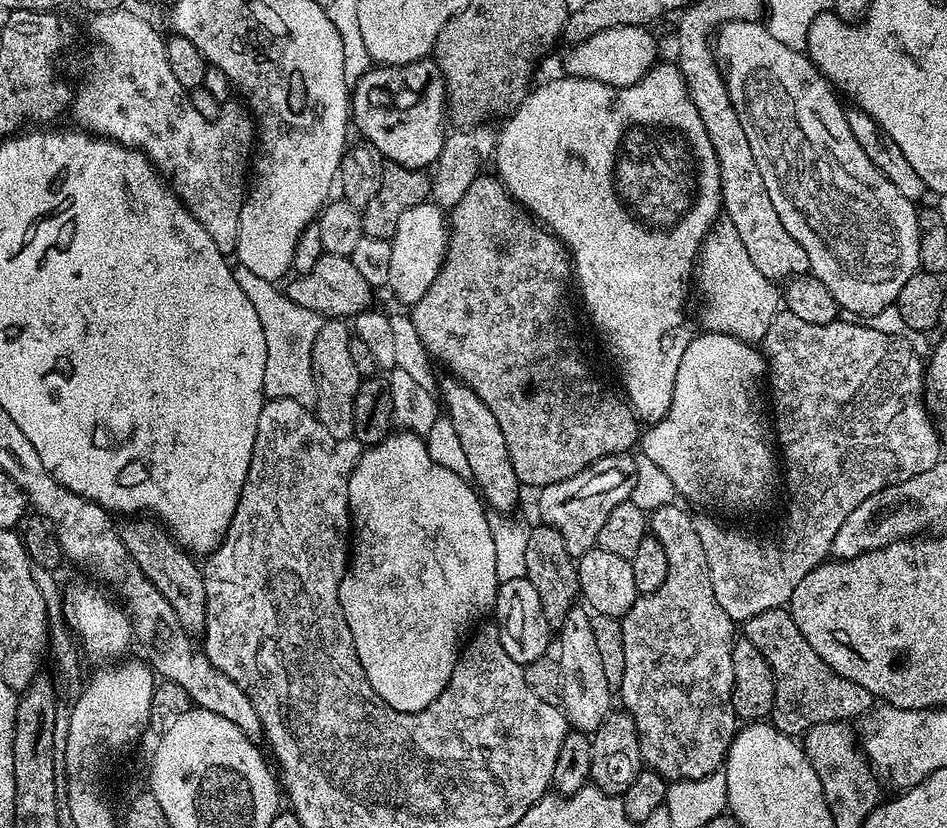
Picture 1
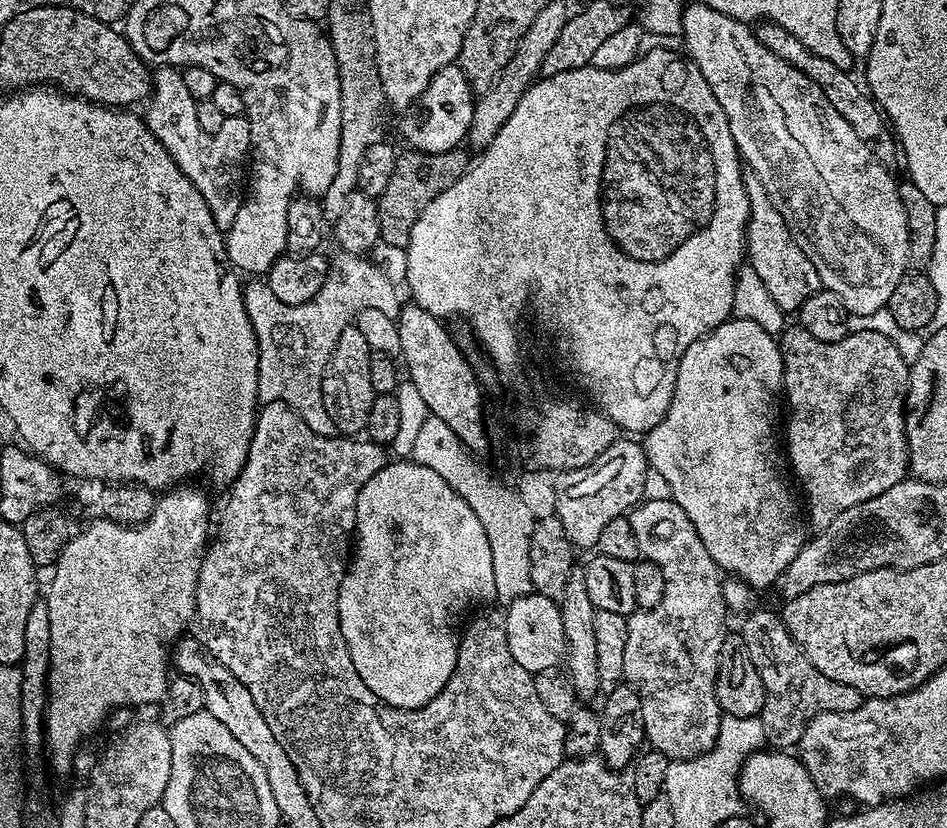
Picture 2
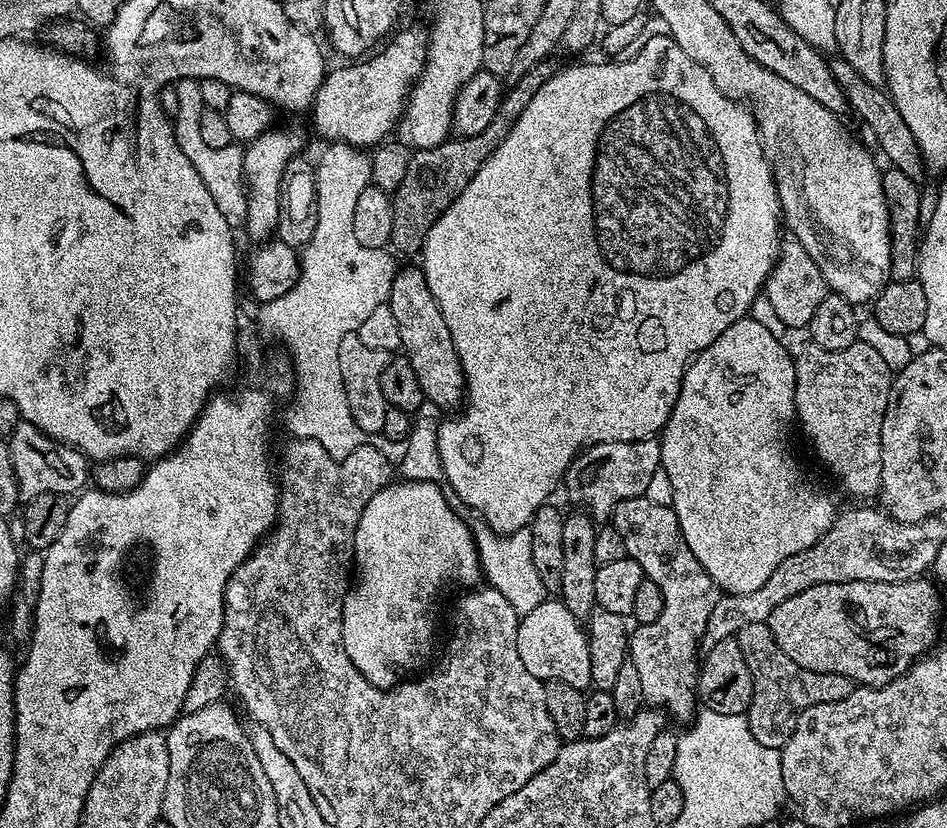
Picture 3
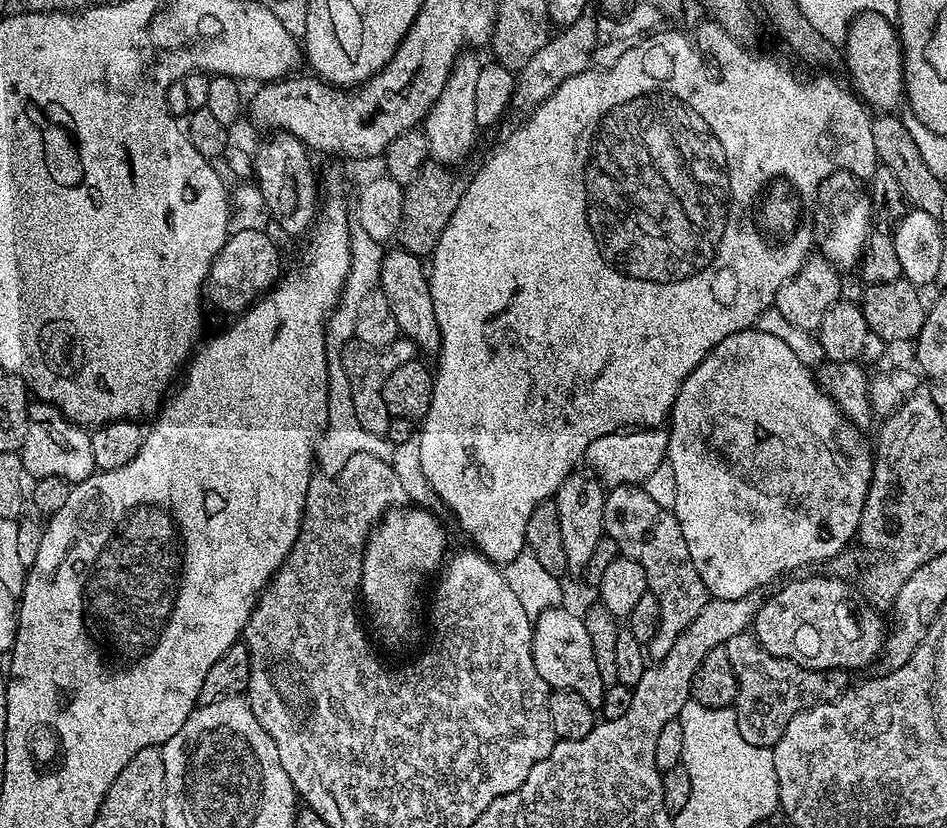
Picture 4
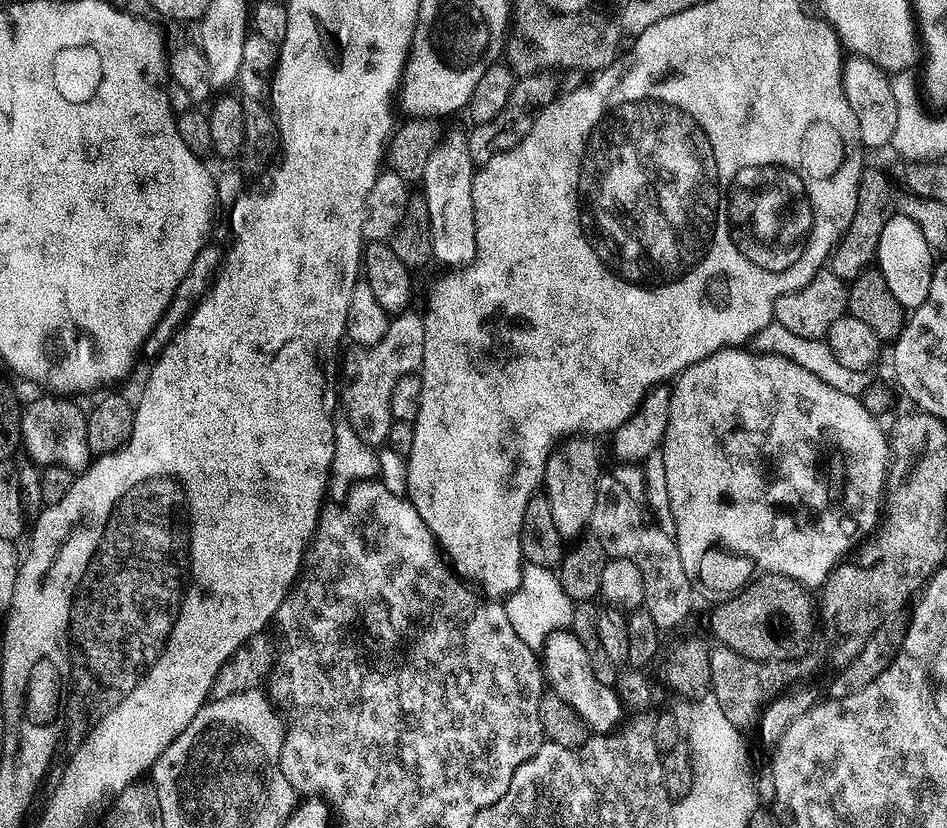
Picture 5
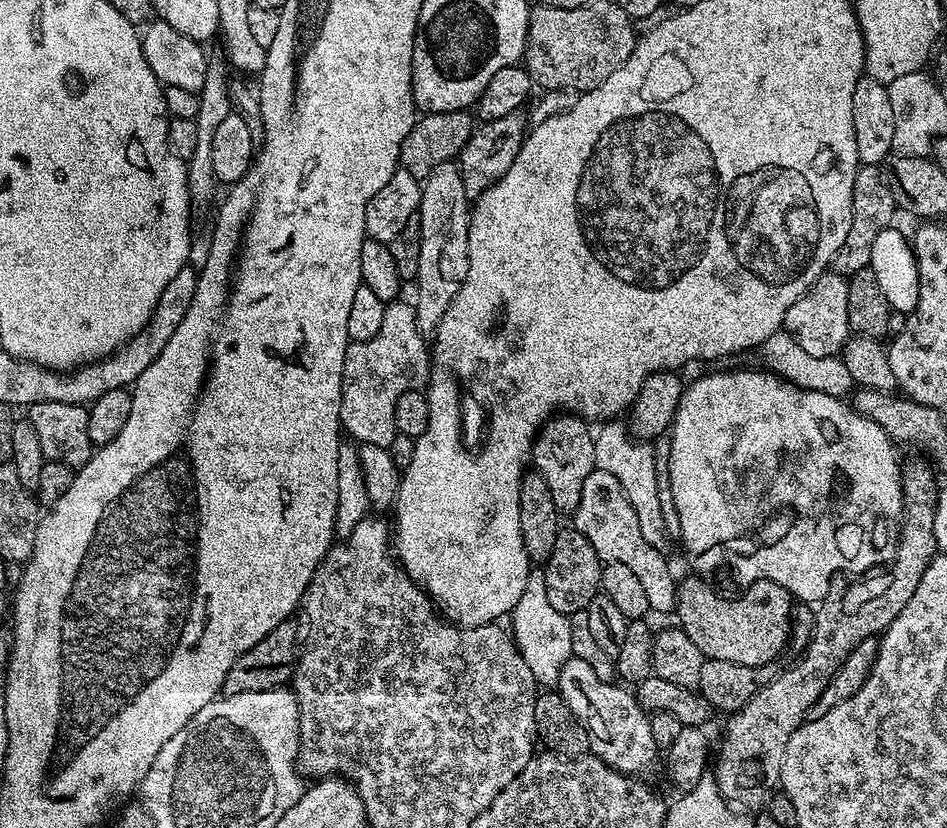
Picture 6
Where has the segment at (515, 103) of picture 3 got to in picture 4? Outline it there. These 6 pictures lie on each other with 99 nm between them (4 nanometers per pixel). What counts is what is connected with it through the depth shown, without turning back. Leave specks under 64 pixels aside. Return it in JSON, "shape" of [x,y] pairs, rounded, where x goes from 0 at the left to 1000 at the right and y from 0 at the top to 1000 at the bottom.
{"shape":[[[459,196],[446,199],[438,215],[427,227],[424,244],[424,268],[416,286],[417,293],[433,307],[445,312],[455,310],[463,297],[463,287],[467,287],[467,278],[471,278],[471,268],[479,258],[491,223],[480,213],[476,202]]]}

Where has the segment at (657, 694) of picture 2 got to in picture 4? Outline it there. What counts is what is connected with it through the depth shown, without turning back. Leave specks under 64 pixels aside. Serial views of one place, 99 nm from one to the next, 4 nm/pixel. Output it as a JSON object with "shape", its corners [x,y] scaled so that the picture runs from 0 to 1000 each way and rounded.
{"shape":[[[653,585],[643,588],[638,600],[638,641],[644,650],[648,650],[654,670],[674,679],[678,688],[682,688],[684,714],[690,715],[695,722],[697,755],[691,771],[682,780],[683,791],[695,800],[712,780],[720,761],[724,761],[724,756],[729,756],[729,751],[733,751],[733,746],[741,742],[750,723],[737,688],[733,688],[729,664],[724,664],[724,650],[720,650],[720,635],[716,635],[713,617],[705,617],[695,611],[691,603],[683,599],[679,588]]]}

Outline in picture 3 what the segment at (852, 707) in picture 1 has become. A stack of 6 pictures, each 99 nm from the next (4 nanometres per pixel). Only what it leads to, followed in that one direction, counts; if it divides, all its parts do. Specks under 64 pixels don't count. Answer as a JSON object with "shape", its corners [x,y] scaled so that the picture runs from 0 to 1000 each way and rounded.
{"shape":[[[808,751],[786,754],[777,774],[779,780],[784,780],[784,790],[788,795],[788,804],[792,804],[794,820],[794,842],[788,868],[792,886],[796,886],[796,891],[800,891],[805,901],[820,906],[828,903],[834,886],[838,886],[838,877],[847,857],[865,850],[889,848],[889,843],[898,843],[900,835],[906,830],[901,821],[889,814],[851,809],[843,804],[838,795],[830,795],[830,790],[826,790],[826,785],[817,775]]]}

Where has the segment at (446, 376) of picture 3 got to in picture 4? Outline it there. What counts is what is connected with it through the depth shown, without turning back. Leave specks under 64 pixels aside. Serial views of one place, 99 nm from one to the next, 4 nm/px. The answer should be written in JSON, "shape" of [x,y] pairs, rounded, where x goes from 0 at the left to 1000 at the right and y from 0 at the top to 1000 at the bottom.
{"shape":[[[414,297],[407,303],[403,312],[401,342],[399,350],[408,355],[412,374],[420,389],[426,409],[436,411],[440,421],[459,426],[465,418],[465,395],[463,384],[458,384],[458,360],[452,344],[453,330],[445,310],[433,307],[427,300]]]}

